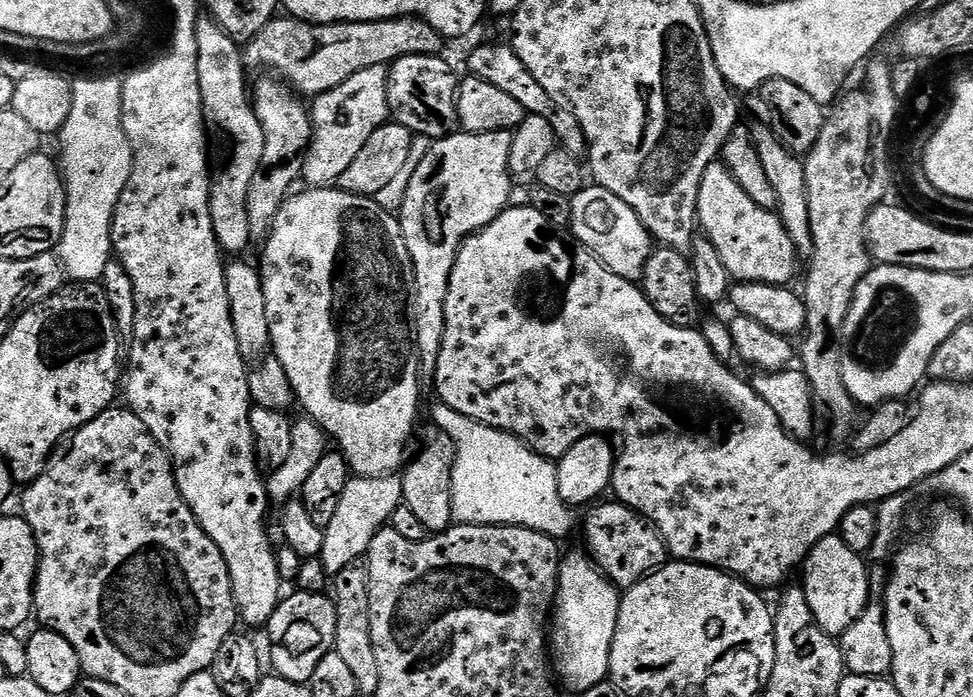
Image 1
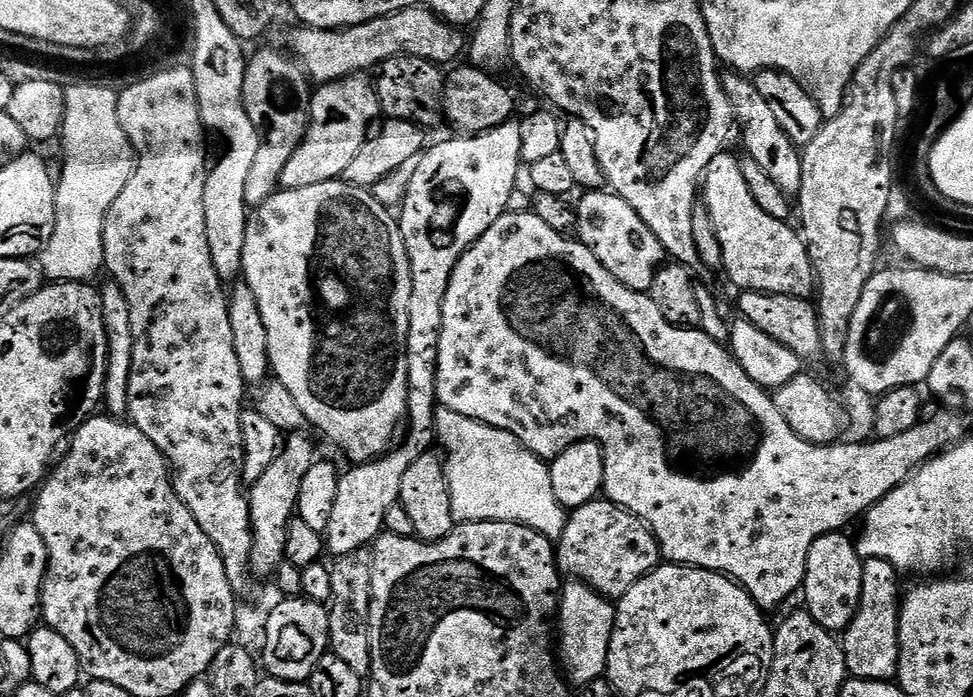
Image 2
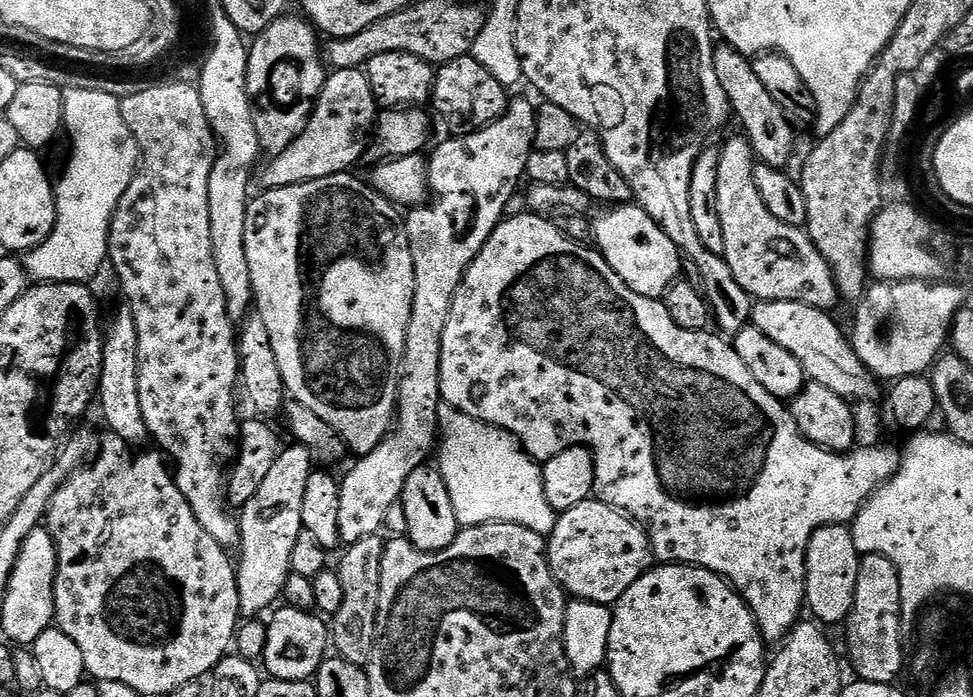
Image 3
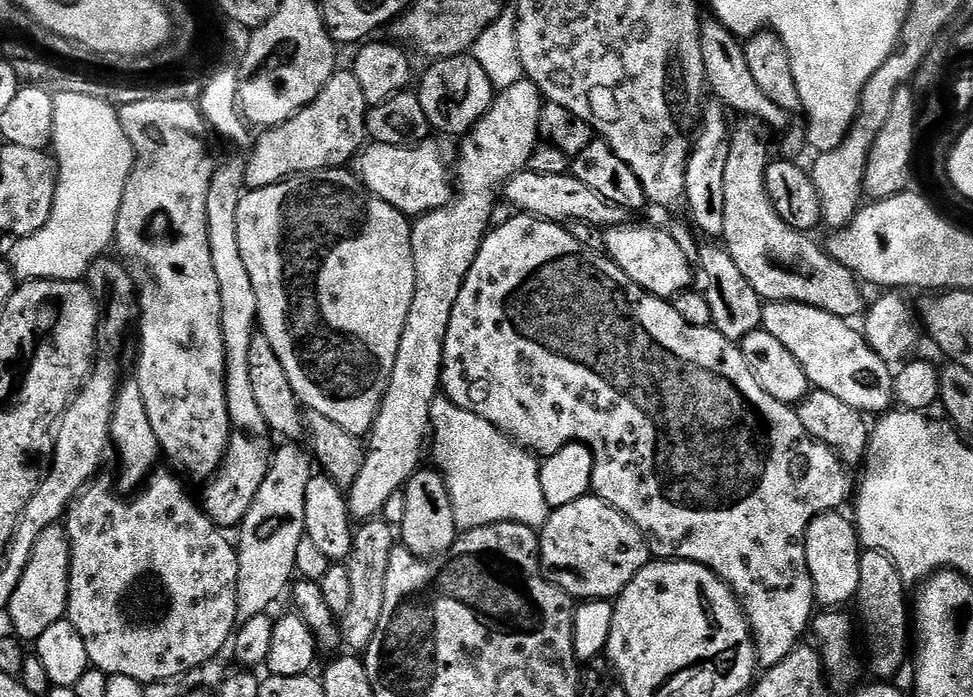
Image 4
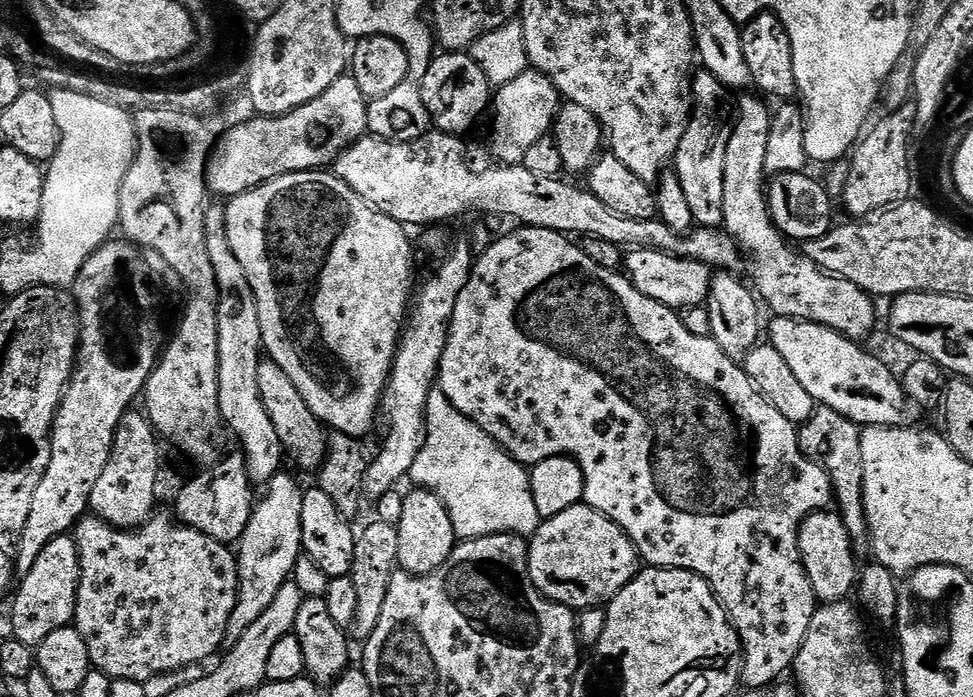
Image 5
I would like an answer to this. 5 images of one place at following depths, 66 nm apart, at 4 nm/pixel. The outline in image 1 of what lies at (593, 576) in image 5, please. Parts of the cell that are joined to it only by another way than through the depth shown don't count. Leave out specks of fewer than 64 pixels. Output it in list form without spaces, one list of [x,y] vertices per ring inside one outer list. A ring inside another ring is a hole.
[[[597,503],[591,509],[593,512],[584,520],[584,536],[588,539],[586,552],[617,588],[627,590],[657,568],[663,568],[669,563],[670,553],[659,532],[643,516],[625,504],[604,503]]]

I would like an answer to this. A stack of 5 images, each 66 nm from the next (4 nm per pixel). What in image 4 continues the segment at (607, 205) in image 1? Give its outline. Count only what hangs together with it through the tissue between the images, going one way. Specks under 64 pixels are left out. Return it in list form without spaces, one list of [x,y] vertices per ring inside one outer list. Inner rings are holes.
[[[636,224],[633,228],[629,226],[617,226],[607,229],[604,236],[604,246],[606,249],[607,259],[619,266],[622,274],[626,274],[628,283],[641,288],[644,292],[649,292],[652,296],[656,296],[660,300],[671,301],[682,292],[689,291],[694,284],[694,268],[689,263],[686,254],[682,254],[682,250],[675,245],[674,238],[668,230],[664,228],[643,228],[642,225]]]

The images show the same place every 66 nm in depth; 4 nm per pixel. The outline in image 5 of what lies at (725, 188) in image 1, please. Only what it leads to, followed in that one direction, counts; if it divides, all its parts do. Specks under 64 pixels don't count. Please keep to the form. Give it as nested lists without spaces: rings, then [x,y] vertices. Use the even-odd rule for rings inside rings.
[[[744,94],[740,100],[740,108],[738,104],[738,111],[735,113],[732,121],[732,133],[730,134],[730,142],[726,146],[726,198],[724,199],[724,223],[722,225],[725,232],[728,232],[736,240],[736,246],[740,249],[741,253],[752,263],[752,280],[755,291],[758,293],[759,299],[765,305],[769,304],[773,308],[773,313],[776,316],[793,316],[796,320],[813,320],[815,324],[826,326],[830,330],[834,330],[838,334],[842,334],[848,340],[855,340],[857,342],[864,342],[864,339],[871,334],[876,328],[876,308],[874,305],[873,297],[869,296],[867,292],[861,290],[858,286],[854,286],[854,282],[846,282],[840,279],[839,276],[832,276],[828,272],[824,272],[821,268],[817,268],[814,262],[810,262],[810,258],[806,258],[803,251],[797,250],[796,252],[786,243],[786,237],[777,230],[775,224],[772,222],[772,216],[768,213],[768,202],[766,199],[766,173],[764,170],[764,163],[766,162],[766,142],[770,139],[770,122],[772,121],[772,112],[763,104],[765,101],[759,95],[748,96],[752,94]]]

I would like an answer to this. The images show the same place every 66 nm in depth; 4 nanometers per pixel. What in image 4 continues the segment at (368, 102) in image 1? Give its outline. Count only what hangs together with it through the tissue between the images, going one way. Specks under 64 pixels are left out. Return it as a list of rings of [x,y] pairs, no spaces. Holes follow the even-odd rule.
[[[351,70],[337,71],[328,83],[294,118],[279,128],[269,128],[256,145],[253,143],[252,157],[248,168],[243,169],[244,182],[249,189],[265,188],[301,174],[326,172],[333,168],[344,168],[355,161],[368,136],[369,104],[358,86]]]

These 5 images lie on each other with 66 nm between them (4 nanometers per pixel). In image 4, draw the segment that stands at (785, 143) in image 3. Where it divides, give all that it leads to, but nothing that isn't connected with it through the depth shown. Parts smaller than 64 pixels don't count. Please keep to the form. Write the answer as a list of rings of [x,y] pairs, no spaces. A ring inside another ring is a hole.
[[[708,18],[701,23],[700,37],[702,38],[702,62],[704,63],[704,78],[707,87],[710,89],[717,101],[723,104],[725,109],[741,112],[744,118],[751,118],[753,121],[761,120],[764,124],[769,124],[772,128],[789,127],[789,113],[782,111],[766,94],[762,94],[762,89],[754,82],[750,75],[750,66],[746,63],[746,54],[741,37],[736,36],[732,31],[724,26],[722,22],[715,18]]]

